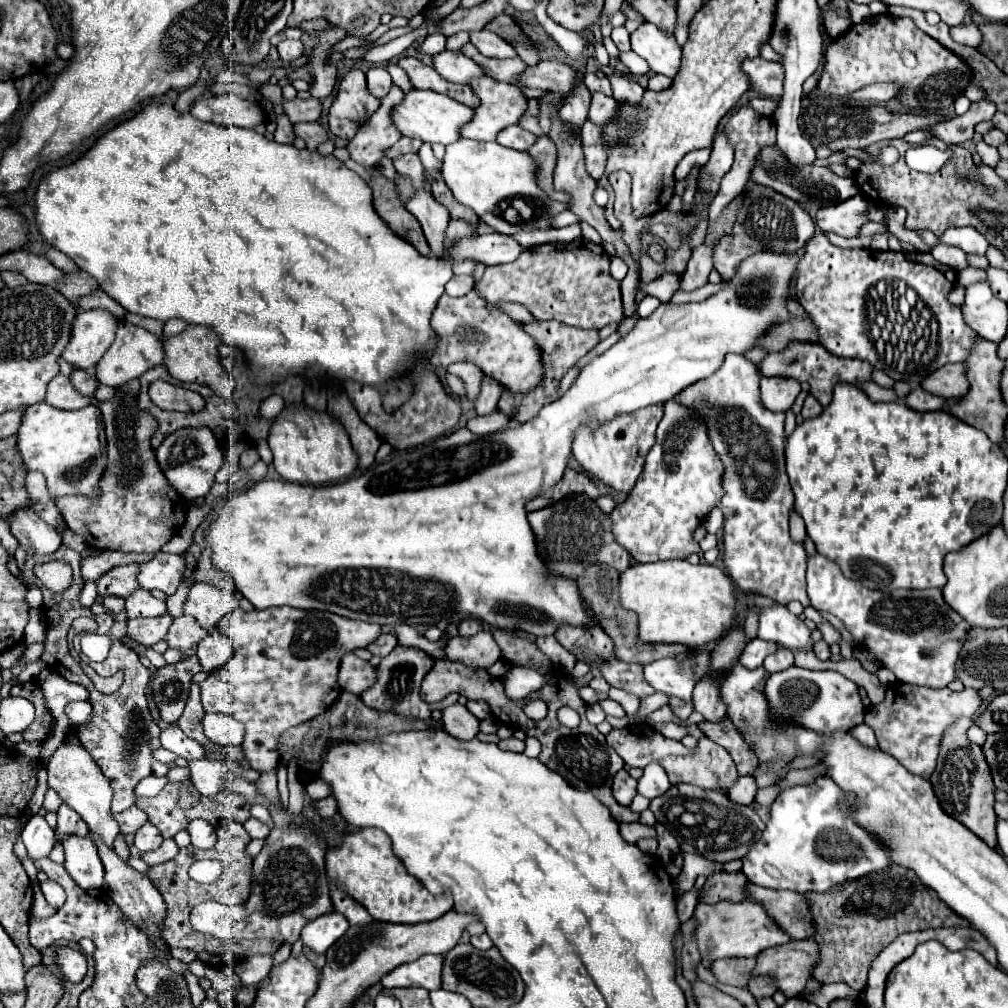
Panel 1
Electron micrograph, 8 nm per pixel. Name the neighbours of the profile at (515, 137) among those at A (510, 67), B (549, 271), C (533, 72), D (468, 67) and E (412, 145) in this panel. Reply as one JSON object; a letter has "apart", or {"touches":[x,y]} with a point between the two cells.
{"A":"apart","B":"apart","C":"apart","D":"apart","E":"apart"}

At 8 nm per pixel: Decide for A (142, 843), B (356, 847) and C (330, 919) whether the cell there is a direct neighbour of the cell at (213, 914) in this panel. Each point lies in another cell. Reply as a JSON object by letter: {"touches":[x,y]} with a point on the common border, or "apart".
{"A":"apart","B":{"touches":[326,867]},"C":{"touches":[313,919]}}

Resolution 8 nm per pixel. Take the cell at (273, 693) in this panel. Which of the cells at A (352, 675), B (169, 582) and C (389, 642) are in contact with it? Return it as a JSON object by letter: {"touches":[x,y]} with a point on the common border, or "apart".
{"A":{"touches":[338,670]},"B":"apart","C":{"touches":[375,640]}}

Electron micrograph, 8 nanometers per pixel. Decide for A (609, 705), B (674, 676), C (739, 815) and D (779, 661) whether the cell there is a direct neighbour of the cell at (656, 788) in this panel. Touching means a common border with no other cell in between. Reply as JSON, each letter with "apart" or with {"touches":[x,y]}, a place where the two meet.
{"A":"apart","B":"apart","C":{"touches":[663,794]},"D":"apart"}

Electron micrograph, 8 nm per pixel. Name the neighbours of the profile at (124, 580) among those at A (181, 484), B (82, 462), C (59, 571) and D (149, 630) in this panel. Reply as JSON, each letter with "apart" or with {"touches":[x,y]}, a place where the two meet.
{"A":"apart","B":"apart","C":"apart","D":"apart"}

